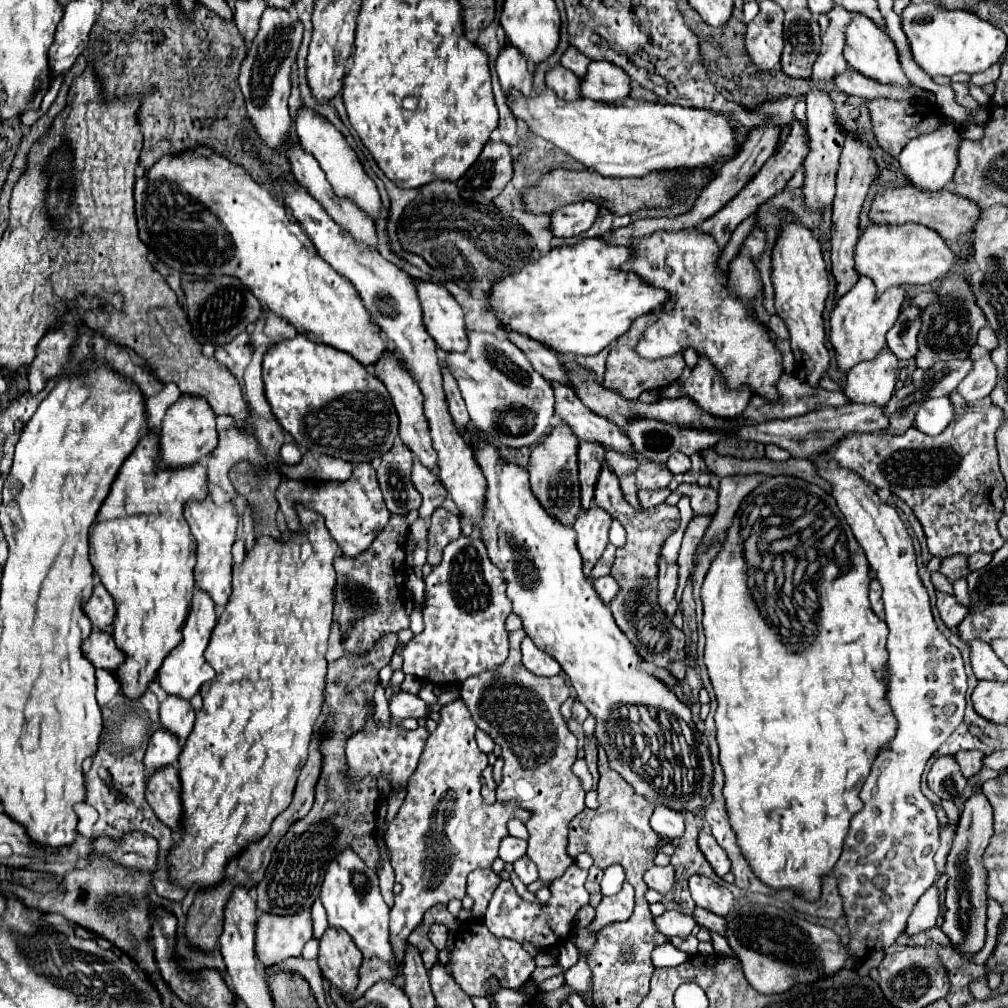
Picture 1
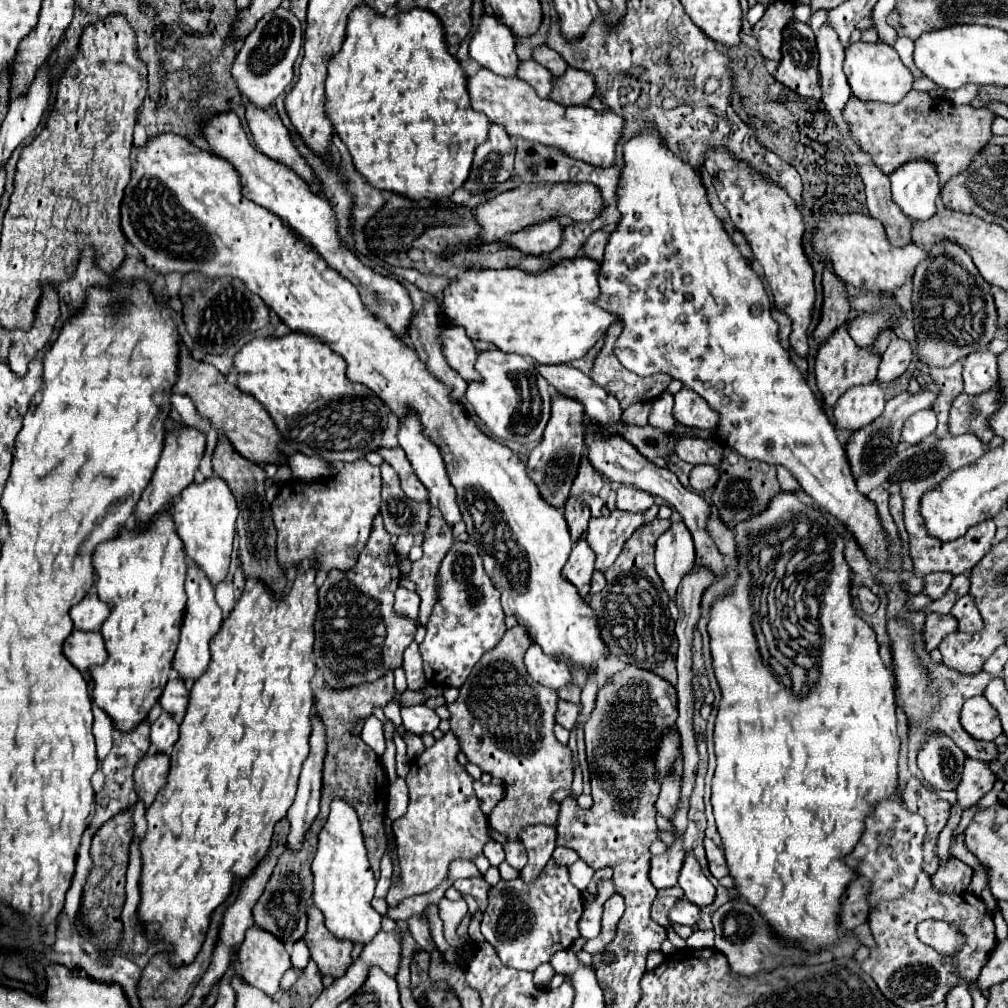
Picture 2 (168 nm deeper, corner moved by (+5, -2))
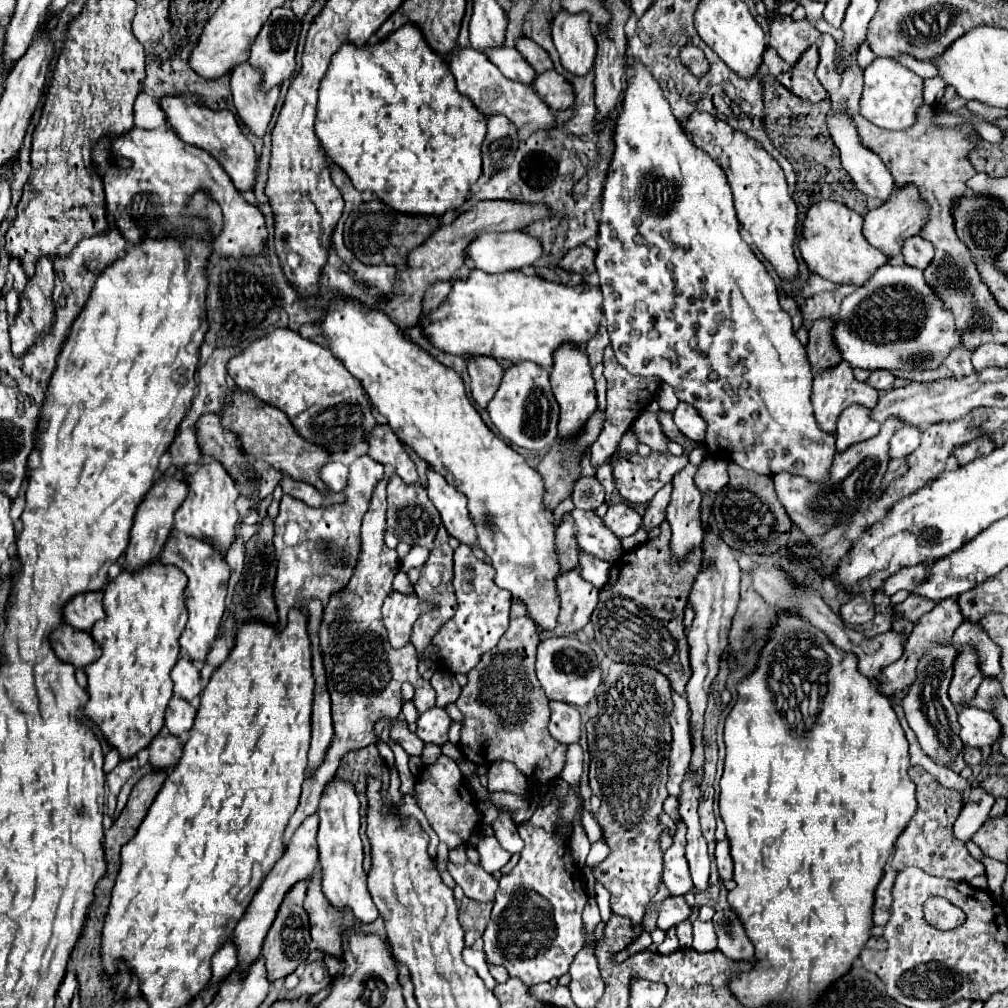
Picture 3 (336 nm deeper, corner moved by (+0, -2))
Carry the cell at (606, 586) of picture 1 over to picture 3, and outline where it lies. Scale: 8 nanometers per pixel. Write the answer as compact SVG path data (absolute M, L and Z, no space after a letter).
M586 553L580 555L580 569L584 579L590 581L596 589L602 589L610 579L610 565L606 561L596 561L596 557L588 557Z

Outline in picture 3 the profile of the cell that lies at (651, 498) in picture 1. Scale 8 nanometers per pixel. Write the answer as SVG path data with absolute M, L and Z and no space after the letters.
M572 509L572 515L576 521L576 533L580 537L580 549L584 553L608 563L614 563L624 553L620 537L614 535L594 511Z

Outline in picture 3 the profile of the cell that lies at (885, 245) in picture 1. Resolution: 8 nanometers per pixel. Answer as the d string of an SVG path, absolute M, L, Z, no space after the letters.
M814 203L802 223L802 241L798 243L808 269L838 285L864 285L874 275L874 271L886 265L890 259L866 241L862 235L862 225L864 217L842 203Z

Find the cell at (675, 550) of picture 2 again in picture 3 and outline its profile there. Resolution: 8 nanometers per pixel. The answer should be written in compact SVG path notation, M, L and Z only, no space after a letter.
M688 463L674 477L674 491L668 505L668 523L672 527L670 553L676 561L684 561L684 557L700 547L700 499L702 493L694 485L696 465Z

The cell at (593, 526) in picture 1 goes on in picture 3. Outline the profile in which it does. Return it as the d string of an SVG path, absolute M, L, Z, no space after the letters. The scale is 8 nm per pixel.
M578 567L560 573L556 585L562 601L560 627L556 627L556 635L572 635L590 621L590 615L598 605L598 589L582 579Z

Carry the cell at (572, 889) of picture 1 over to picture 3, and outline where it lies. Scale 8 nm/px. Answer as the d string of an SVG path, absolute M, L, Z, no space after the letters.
M572 743L568 745L566 767L560 775L572 787L566 805L560 807L560 803L552 799L550 805L538 807L530 821L518 827L520 837L526 845L520 853L518 865L500 879L492 917L482 935L486 959L494 965L506 967L510 977L520 977L528 987L550 981L552 977L562 977L568 971L574 955L584 945L582 909L588 901L588 893L568 845L562 843L560 835L556 833L558 813L570 825L574 825L574 813L580 805L580 799L574 797L574 793L578 789L580 775L582 747L578 743Z

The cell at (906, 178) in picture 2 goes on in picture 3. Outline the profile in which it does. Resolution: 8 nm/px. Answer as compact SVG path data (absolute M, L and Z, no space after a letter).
M904 185L904 187L896 187L896 191L890 195L890 199L886 203L882 203L878 209L870 211L864 217L864 237L878 249L882 249L884 255L888 257L896 257L900 255L900 247L902 241L906 237L918 235L924 227L924 223L928 221L928 205L920 193L920 189L916 189L916 185Z

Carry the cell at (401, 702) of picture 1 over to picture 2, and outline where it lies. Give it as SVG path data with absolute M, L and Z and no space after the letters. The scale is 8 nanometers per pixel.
M415 705L415 707L401 707L401 717L403 717L403 727L413 733L413 735L423 735L423 733L433 733L439 727L439 717L433 709L427 705Z

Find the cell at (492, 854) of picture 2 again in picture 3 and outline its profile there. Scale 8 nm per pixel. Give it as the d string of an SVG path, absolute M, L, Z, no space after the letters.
M482 837L480 843L476 845L476 849L480 853L480 865L488 873L494 873L494 871L502 869L510 861L510 853L500 847L496 837Z

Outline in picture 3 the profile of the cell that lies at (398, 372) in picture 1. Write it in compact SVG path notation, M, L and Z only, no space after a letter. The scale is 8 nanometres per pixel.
M430 465L426 469L426 477L428 477L426 487L428 497L436 505L448 533L456 537L460 543L476 545L476 531L466 509L466 497L458 493L452 485L448 485L446 479L438 475Z

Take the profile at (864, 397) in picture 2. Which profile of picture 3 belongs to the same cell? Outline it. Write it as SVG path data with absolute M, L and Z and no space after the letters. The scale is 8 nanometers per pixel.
M850 405L838 417L836 449L844 451L854 443L866 441L880 431L880 423L870 417L872 409L864 405Z

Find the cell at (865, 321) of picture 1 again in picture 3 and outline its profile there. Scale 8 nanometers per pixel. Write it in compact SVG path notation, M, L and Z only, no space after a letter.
M842 361L834 367L828 367L824 371L818 371L814 375L814 393L812 393L812 405L814 405L814 415L824 431L834 433L836 431L836 419L838 415L852 403L862 403L866 407L874 407L878 401L878 389L868 385L868 381L858 381L852 373L852 367Z

